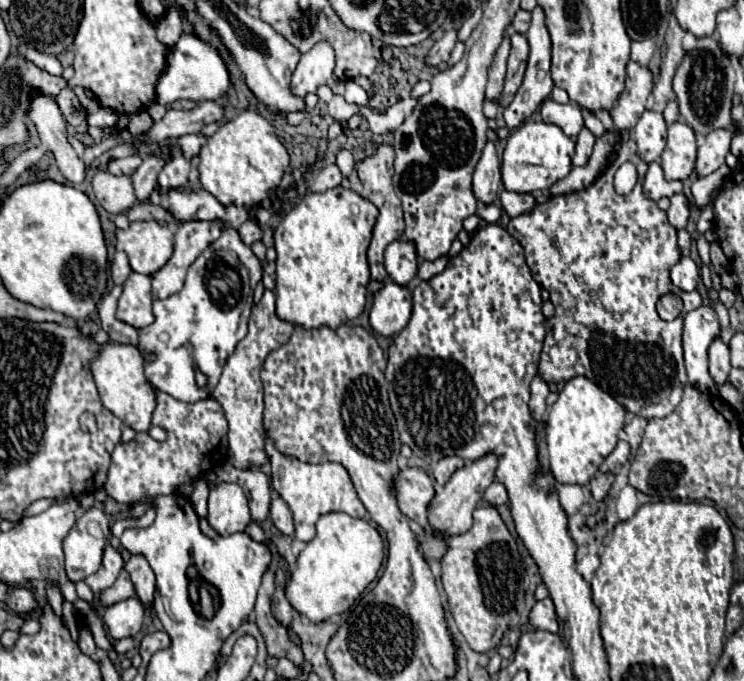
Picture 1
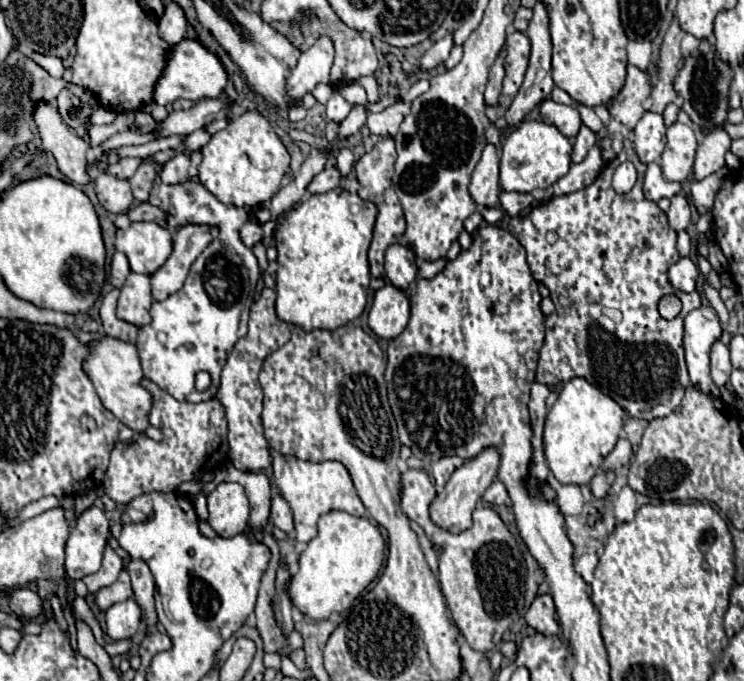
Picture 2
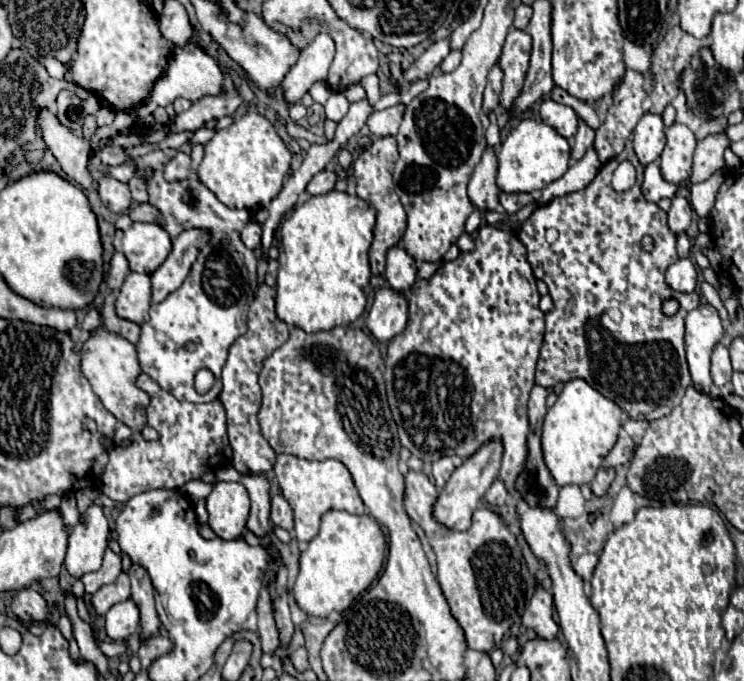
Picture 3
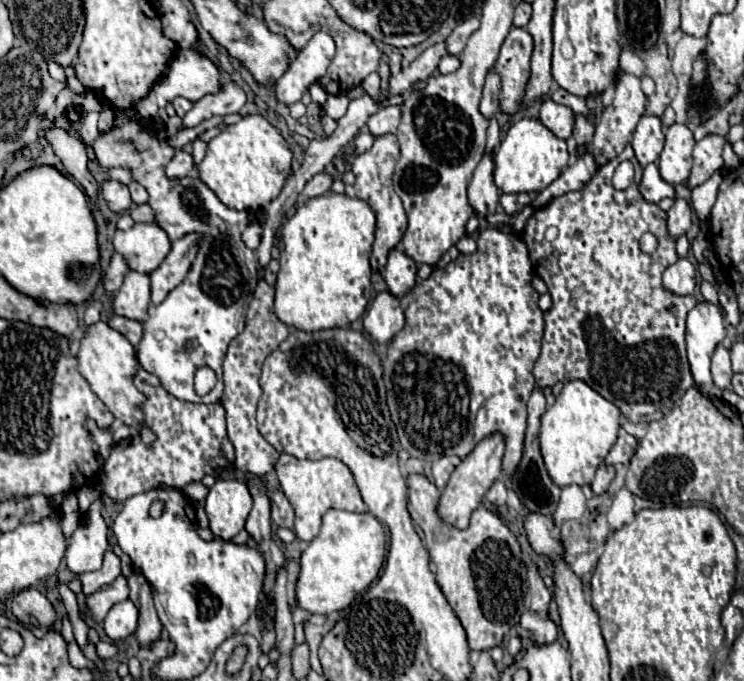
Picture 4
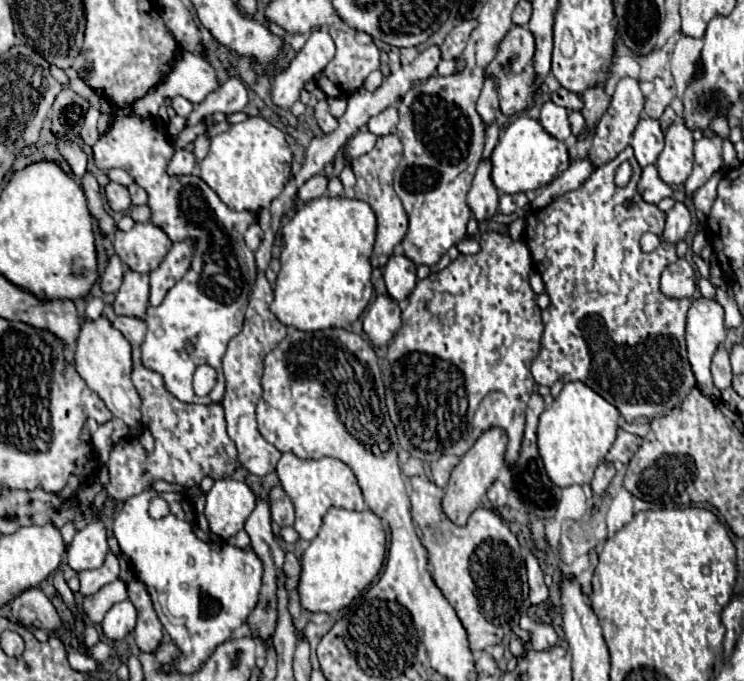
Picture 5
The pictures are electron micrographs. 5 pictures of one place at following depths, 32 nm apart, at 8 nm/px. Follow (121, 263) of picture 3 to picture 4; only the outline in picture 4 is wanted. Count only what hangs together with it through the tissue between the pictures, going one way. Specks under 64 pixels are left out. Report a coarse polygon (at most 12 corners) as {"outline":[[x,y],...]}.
{"outline":[[114,254],[102,278],[106,292],[118,292],[128,264]]}

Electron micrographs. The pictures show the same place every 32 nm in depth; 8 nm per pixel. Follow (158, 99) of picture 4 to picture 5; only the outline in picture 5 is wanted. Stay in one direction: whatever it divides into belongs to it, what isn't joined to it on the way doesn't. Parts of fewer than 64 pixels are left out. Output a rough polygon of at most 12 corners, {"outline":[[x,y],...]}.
{"outline":[[182,52],[172,72],[134,102],[156,116],[164,98],[200,104],[218,86],[206,58]]}

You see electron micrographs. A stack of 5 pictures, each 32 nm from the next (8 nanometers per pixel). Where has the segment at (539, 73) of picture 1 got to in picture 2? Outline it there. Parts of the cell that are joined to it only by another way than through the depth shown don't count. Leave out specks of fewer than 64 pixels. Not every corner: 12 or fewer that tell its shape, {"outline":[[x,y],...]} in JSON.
{"outline":[[536,2],[526,34],[532,40],[524,84],[506,110],[518,124],[550,96],[548,8]]}

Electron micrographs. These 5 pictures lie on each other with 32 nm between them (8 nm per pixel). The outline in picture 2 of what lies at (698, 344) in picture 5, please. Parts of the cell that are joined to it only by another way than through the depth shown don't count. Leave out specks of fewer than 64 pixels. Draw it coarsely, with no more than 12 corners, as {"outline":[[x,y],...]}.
{"outline":[[700,306],[684,318],[684,350],[690,380],[704,394],[710,348],[722,336],[718,314]]}

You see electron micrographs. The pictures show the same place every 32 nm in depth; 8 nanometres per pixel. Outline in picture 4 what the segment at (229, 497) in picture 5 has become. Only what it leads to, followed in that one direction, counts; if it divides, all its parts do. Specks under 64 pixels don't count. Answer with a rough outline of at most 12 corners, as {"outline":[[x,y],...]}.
{"outline":[[216,480],[204,510],[214,536],[246,524],[252,494],[240,480]]}

